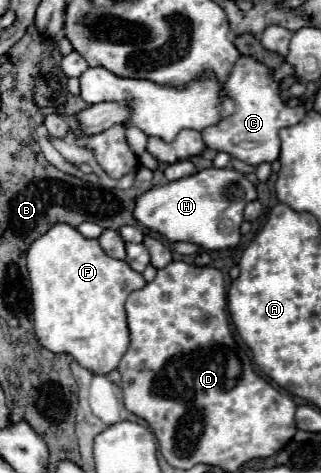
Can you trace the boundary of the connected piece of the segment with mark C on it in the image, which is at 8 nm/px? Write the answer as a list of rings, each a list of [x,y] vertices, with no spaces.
[[[241,56],[235,62],[225,82],[225,92],[235,100],[237,110],[229,118],[201,132],[205,144],[253,166],[259,166],[263,162],[275,162],[279,158],[279,130],[301,122],[305,116],[305,108],[287,106],[279,96],[277,82],[273,82],[271,78],[271,70],[251,56]]]

